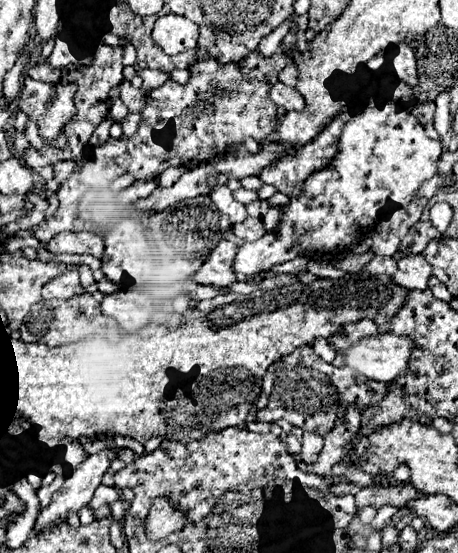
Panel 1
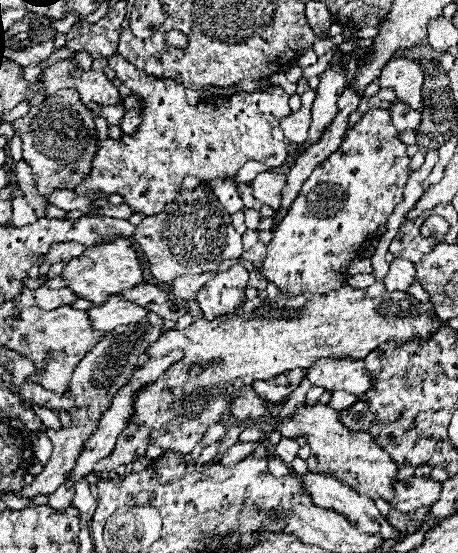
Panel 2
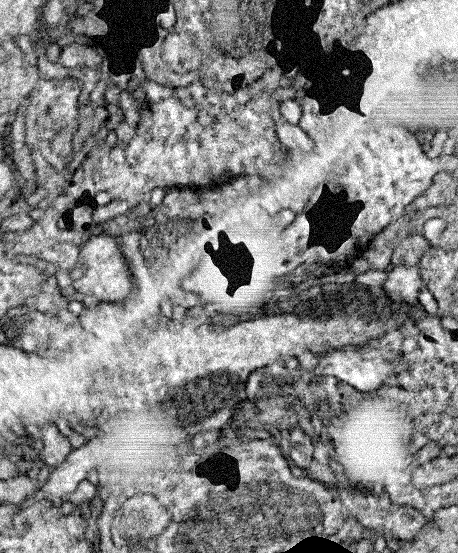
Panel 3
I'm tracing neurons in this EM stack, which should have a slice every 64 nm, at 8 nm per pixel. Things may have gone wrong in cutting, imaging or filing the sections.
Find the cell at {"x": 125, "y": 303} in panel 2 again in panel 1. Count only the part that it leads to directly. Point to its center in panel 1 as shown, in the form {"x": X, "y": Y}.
{"x": 131, "y": 308}

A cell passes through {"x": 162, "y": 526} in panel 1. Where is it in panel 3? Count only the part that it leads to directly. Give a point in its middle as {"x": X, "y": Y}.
{"x": 142, "y": 517}

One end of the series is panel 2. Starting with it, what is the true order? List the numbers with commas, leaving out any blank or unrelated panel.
2, 3, 1

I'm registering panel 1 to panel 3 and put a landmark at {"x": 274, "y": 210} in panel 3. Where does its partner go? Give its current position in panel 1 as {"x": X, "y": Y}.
{"x": 265, "y": 196}

